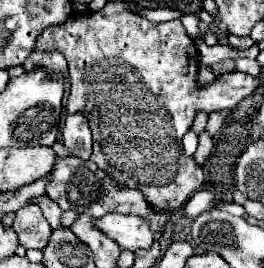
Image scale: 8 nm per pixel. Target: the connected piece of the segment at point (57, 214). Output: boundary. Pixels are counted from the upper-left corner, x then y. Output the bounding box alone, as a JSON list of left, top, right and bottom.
[37,197,63,229]

